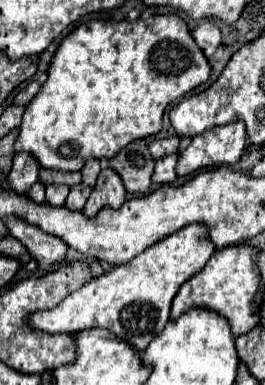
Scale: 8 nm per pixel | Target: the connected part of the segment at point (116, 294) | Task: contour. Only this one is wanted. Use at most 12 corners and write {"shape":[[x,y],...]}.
{"shape":[[204,223],[94,277],[30,325],[144,351],[216,251]]}

